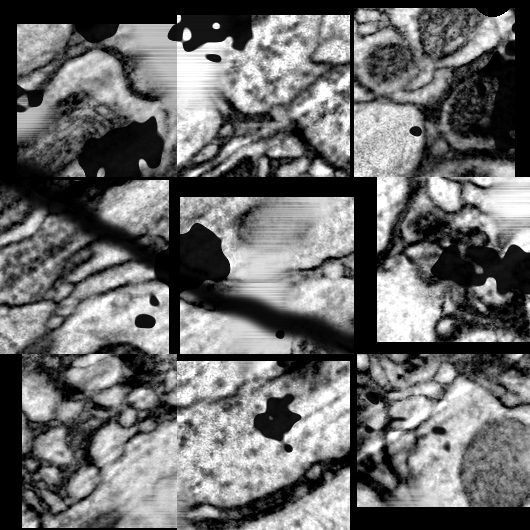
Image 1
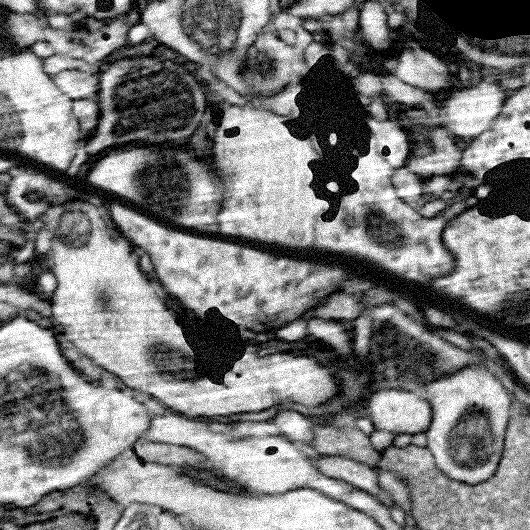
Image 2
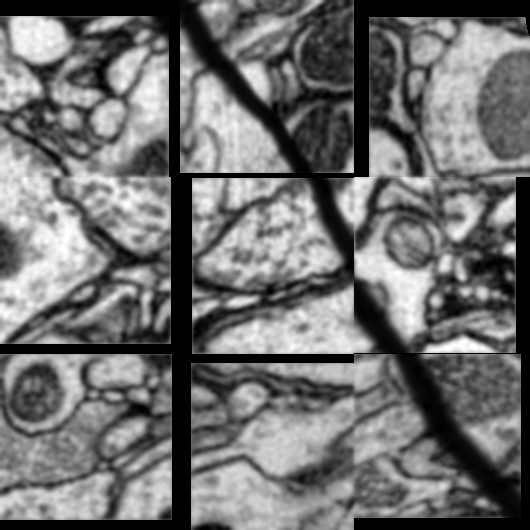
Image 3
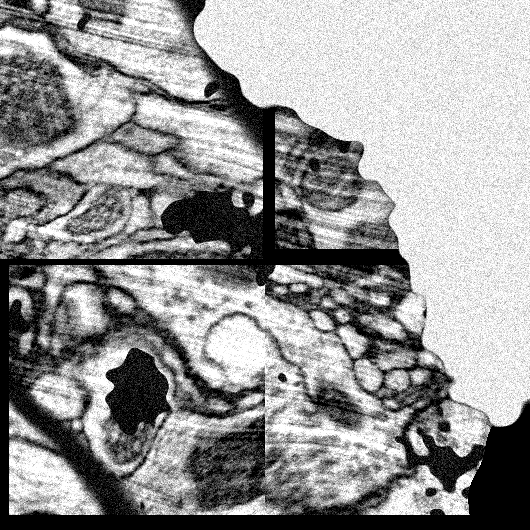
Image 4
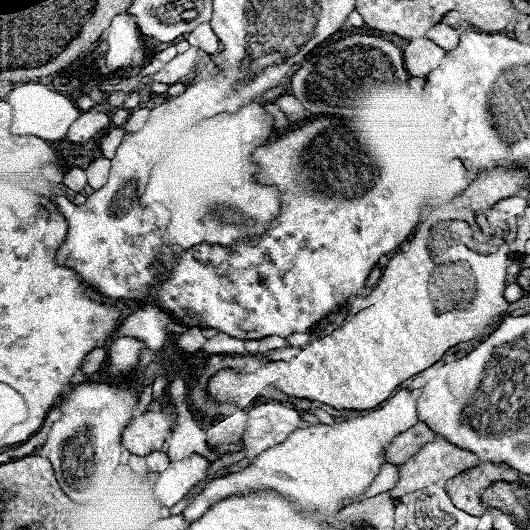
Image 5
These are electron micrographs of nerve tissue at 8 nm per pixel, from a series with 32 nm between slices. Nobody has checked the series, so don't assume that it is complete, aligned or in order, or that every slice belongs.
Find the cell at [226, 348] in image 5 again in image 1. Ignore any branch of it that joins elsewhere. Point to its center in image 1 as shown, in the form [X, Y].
[321, 171]

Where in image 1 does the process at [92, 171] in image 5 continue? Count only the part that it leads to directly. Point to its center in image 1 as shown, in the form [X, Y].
[82, 483]

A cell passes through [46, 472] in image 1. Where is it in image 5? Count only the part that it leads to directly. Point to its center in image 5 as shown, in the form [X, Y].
[75, 179]

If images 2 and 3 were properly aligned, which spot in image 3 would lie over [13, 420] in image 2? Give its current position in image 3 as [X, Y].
[465, 402]

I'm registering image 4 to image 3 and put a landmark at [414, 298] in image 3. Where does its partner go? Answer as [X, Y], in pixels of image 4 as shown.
[325, 239]

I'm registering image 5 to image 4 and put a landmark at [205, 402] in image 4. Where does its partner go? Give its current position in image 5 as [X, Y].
[19, 451]

